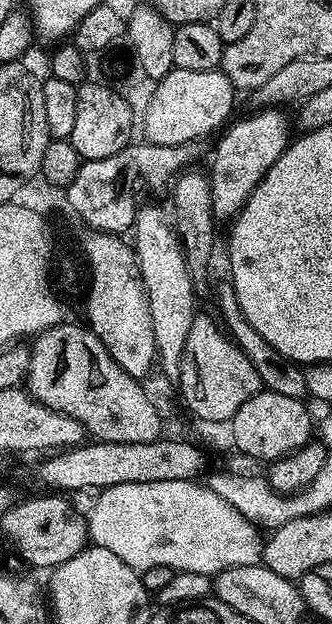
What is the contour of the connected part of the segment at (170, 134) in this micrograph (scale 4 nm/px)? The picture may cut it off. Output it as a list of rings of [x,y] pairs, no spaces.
[[[173,68],[162,79],[155,81],[152,97],[144,112],[144,136],[149,144],[174,146],[192,144],[212,131],[223,129],[233,115],[237,89],[233,88],[230,78],[222,71],[199,72]]]

